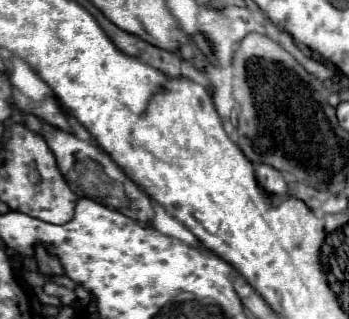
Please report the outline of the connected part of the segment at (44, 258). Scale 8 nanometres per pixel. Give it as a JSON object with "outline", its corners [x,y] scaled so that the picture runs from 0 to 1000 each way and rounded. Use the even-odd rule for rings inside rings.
{"outline":[[[103,768],[97,787],[115,856],[123,856],[135,868],[183,862],[183,850],[166,806],[138,796],[120,768]]]}

